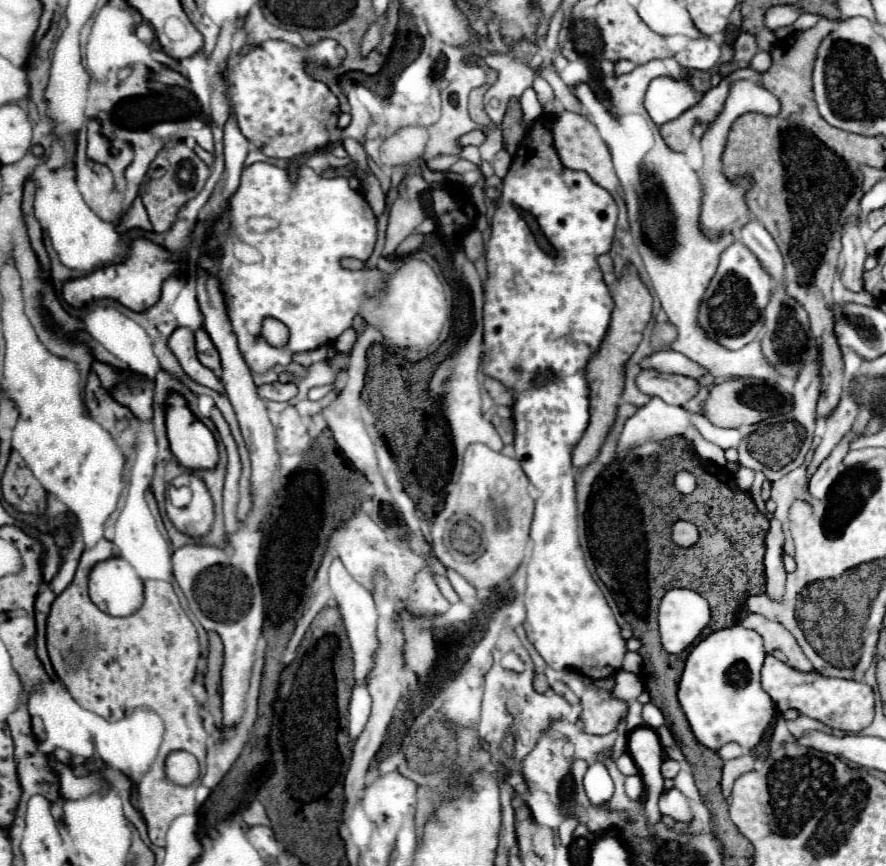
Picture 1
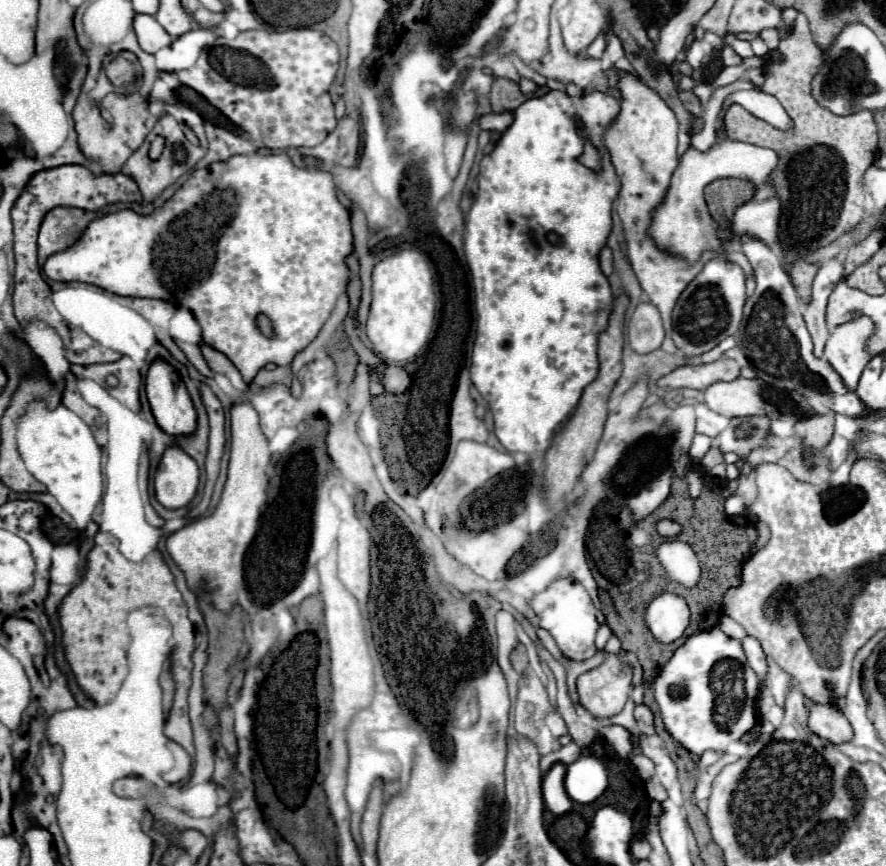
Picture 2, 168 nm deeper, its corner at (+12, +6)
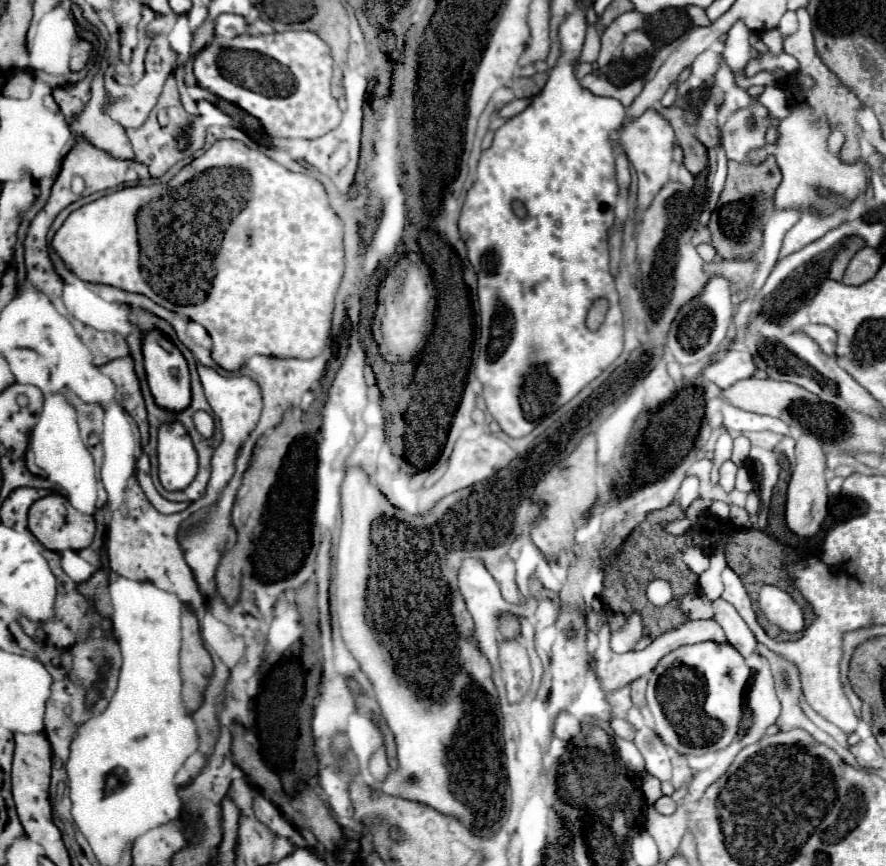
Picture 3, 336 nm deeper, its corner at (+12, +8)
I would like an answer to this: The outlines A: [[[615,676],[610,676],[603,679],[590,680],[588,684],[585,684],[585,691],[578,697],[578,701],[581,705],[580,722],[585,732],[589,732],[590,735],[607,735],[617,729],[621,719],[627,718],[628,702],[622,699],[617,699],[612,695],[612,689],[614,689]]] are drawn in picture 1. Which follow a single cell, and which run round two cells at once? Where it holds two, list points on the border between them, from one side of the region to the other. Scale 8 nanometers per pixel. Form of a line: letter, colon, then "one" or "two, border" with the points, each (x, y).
A: one

